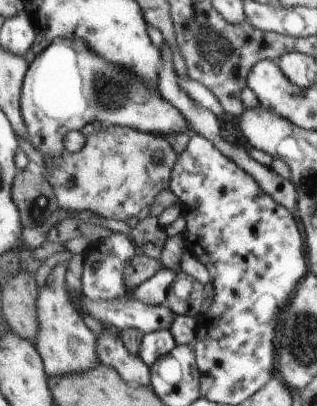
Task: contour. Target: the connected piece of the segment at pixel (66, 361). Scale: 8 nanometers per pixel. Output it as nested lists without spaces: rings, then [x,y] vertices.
[[[60,262],[47,277],[42,286],[41,296],[37,298],[37,317],[40,332],[37,334],[36,347],[44,360],[48,376],[66,376],[92,370],[100,361],[97,354],[97,335],[86,326],[82,314],[73,306],[65,280],[67,263]]]

